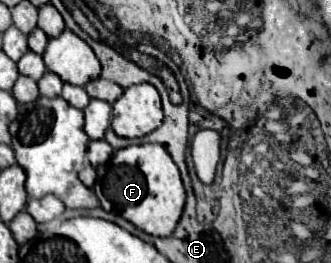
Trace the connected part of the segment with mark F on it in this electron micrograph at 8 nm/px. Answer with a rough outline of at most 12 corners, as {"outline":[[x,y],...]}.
{"outline":[[158,143],[116,149],[94,189],[102,209],[172,235],[186,199]]}

